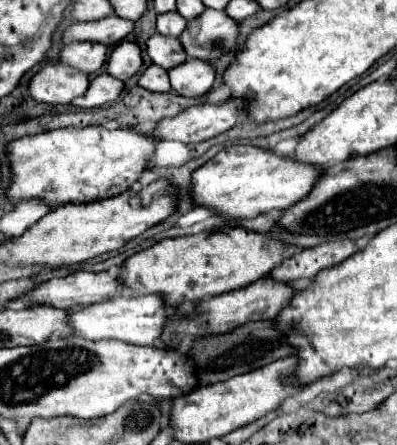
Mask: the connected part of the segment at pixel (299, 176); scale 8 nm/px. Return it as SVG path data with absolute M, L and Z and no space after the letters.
M231 145L221 149L211 161L193 173L191 195L197 205L211 207L227 219L251 219L273 209L287 209L313 191L321 179L321 167L277 155L271 149L255 145Z

